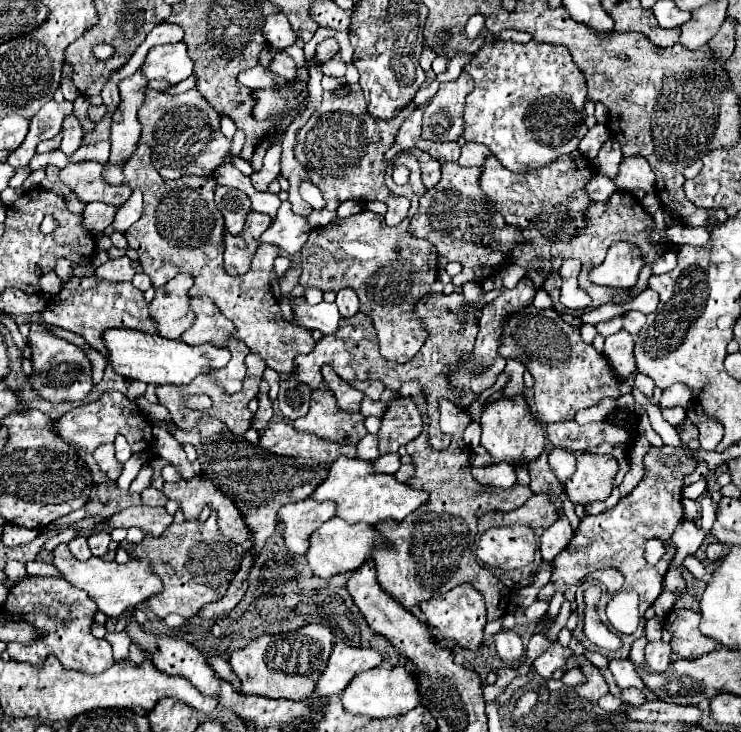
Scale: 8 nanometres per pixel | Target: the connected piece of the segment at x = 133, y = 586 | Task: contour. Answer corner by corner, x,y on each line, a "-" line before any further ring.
63,544
63,546
55,548
55,566
59,568
59,572
65,576
65,580
69,584
85,590
97,602
97,608
101,612
105,612
107,616
119,616
127,608
137,608
147,598
151,598
153,594
159,594
163,590
161,578
151,570
151,564
147,560
131,558
127,564
117,564
117,562
109,562
109,560
91,556
89,560
81,562
81,560
75,560
73,554
69,552
67,544

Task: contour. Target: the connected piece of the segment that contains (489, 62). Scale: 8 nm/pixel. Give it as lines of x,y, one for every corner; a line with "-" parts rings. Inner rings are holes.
487,32
481,50
473,54
465,72
473,78
475,88
465,104
463,138
485,144
511,172
527,174
563,154
571,154
589,130
583,108
587,82
583,82
583,72
575,66
565,46
535,40
515,44
493,40

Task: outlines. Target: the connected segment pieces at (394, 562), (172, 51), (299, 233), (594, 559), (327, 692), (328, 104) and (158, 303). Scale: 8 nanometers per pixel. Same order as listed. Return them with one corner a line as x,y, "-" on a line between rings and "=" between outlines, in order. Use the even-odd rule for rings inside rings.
441,400
441,430
451,430
453,440
445,450
437,450
427,442
407,444
407,454
413,458
415,476
409,480
409,486
429,492
429,502
423,504
417,512
407,516
401,524
381,522
375,528
383,532
387,544
377,546
375,550
375,570
381,588
393,596
403,608
419,612
419,602
431,600
441,592
447,592
459,584
473,584
487,602
487,616
497,620
507,612
511,592
481,566
473,554
473,542
477,536
479,516
491,511
509,512
523,506
527,498
533,496
529,486
515,484
507,490
495,486
483,486
471,476
469,468
469,448
463,442
463,432
469,426
471,418
467,412
459,410
449,400
=
185,42
153,46
145,58
143,72
149,80
167,78
171,84
179,84
193,74
193,62
187,54
=
281,202
279,212
273,220
273,226
261,236
261,242
273,244
285,250
287,254
295,256
305,246
309,232
311,232
309,222
303,216
293,214
289,202
=
669,445
663,446
662,449
671,449
667,450
667,454
671,454
671,452
677,454
681,460
681,466
675,470
667,468
661,462
663,450
651,448
649,454
645,456
645,466
647,466
645,478
639,482
639,486
627,498
621,498
615,508
609,508
597,516
585,516
581,520
579,530
575,532
571,544
553,560
555,570
553,570
551,582
545,588
541,588
539,598
551,600
551,596
557,590
567,590
569,586
579,584
587,574
601,570
601,568
609,568
609,566
623,574
623,578
625,578
623,588
635,590
639,594
641,614
659,598
659,594
663,592
663,578
665,578
665,574
669,570
669,562
675,554
673,546
669,546
669,538
671,538
675,526
683,520
683,506
679,502
683,476
695,470
695,461
689,456
685,456
685,450
679,450
-
649,538
657,538
665,544
665,554
657,562
657,566
653,566
645,560
645,542
=
339,642
335,644
329,664
317,682
315,694
325,698
341,696
343,690
349,686
351,678
355,678
355,674
361,674
363,670
373,670
383,662
385,662
385,656
375,648
351,646
351,644
=
345,84
343,88
323,94
323,104
319,106
319,110
315,110
307,124
297,132
295,158
307,170
311,182
323,192
327,210
335,210
341,202
347,200
355,200
359,204
381,200
389,208
385,222
389,226
397,226
399,222
403,222
409,210
409,200
393,196
385,186
385,170
389,166
389,162
385,160
385,152
393,146
403,118
407,118
413,110
415,104
411,103
393,120
373,118
367,114
367,104
359,84
=
179,274
165,286
157,288
149,310
163,338
179,338
187,328
191,328
195,320
195,314
189,306
191,286
193,278
189,274

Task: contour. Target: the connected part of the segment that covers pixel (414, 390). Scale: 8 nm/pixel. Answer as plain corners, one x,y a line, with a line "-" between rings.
405,382
399,390
399,396
403,396
403,398
415,396
421,414
427,414
427,400
425,400
425,394
423,394
423,386
419,386
419,382

